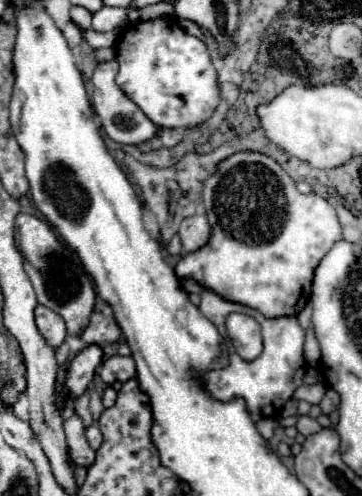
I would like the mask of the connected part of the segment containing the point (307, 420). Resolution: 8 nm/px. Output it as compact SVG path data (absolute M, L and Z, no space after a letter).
M301 415L299 419L297 419L297 431L301 433L301 435L311 435L311 433L317 433L319 429L321 429L321 425L313 419L313 417L309 417L309 415Z

